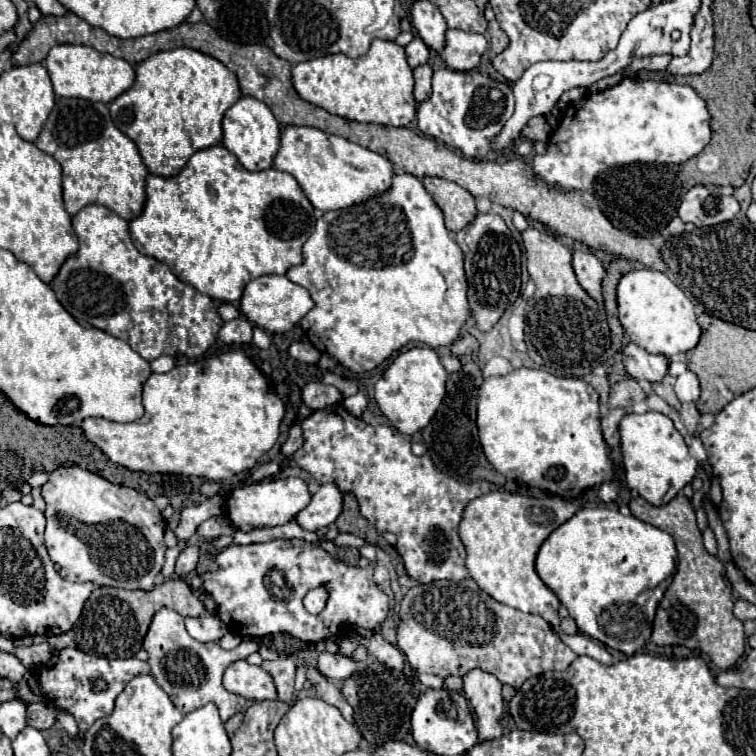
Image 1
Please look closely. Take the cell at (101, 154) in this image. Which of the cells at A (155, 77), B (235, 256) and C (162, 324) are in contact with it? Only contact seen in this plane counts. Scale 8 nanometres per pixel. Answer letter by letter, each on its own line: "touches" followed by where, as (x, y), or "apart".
A: touches (129, 138)
B: touches (145, 199)
C: touches (103, 206)

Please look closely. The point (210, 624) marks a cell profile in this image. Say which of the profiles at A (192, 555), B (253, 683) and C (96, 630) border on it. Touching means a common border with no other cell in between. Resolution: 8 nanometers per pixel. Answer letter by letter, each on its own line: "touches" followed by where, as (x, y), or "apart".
A: apart
B: apart
C: touches (196, 616)

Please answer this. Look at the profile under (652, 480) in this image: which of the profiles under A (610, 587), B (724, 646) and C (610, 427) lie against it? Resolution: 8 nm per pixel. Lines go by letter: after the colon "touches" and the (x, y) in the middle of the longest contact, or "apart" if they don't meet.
A: apart
B: touches (654, 504)
C: touches (618, 429)

